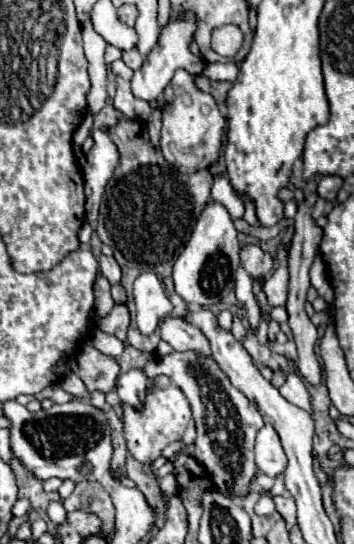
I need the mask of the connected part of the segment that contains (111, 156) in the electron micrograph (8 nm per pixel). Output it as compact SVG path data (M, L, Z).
M93 129L91 131L95 145L85 155L87 163L83 165L83 179L85 179L85 193L87 193L87 205L85 205L85 219L95 229L97 227L97 215L99 215L99 203L105 193L105 185L109 183L113 169L119 161L119 153L115 143L111 141L107 131Z

